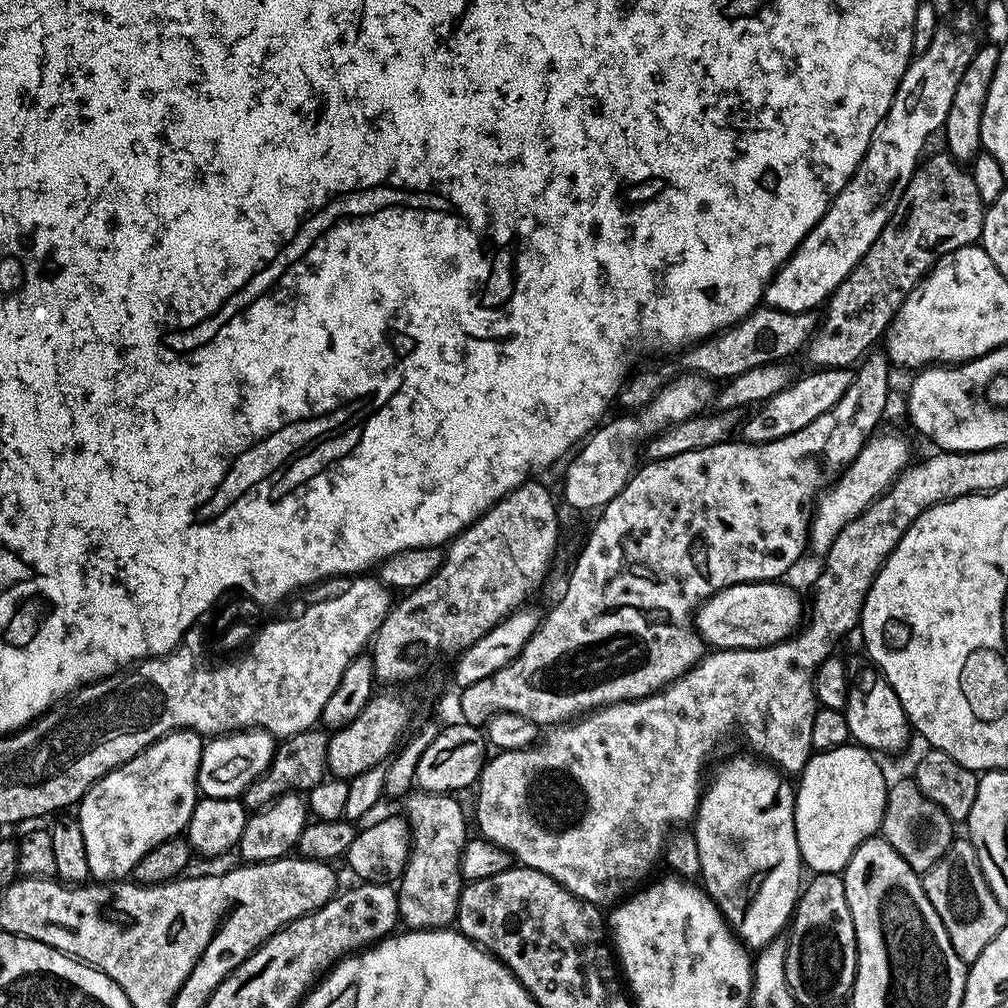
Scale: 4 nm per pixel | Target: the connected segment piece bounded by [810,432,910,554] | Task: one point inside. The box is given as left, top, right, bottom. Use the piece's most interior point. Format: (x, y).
(880, 462)

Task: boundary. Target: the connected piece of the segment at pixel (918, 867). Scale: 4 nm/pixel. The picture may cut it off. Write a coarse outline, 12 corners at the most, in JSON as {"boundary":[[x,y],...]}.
{"boundary":[[915,779],[888,790],[882,838],[918,873],[952,844],[953,821]]}

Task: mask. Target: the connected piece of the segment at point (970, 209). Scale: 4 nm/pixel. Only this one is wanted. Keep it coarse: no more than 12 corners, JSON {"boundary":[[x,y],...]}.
{"boundary":[[947,154],[823,305],[817,369],[852,368],[936,264],[979,241],[986,205]]}

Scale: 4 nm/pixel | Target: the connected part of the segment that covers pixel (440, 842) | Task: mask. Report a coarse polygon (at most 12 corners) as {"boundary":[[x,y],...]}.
{"boundary":[[413,790],[398,878],[408,930],[456,924],[470,838],[455,795]]}

